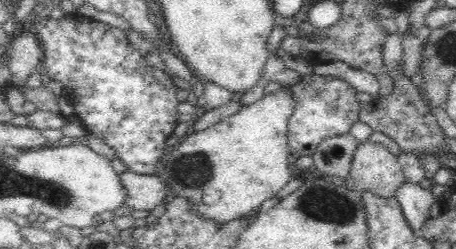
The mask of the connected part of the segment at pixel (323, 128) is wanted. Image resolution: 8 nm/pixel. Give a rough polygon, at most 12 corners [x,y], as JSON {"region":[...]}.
{"region":[[310,74],[291,88],[293,159],[360,121],[358,91]]}

